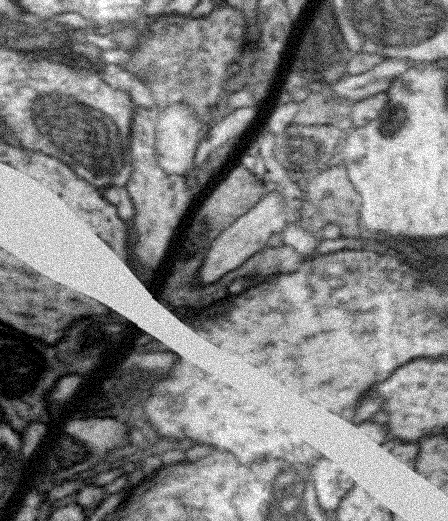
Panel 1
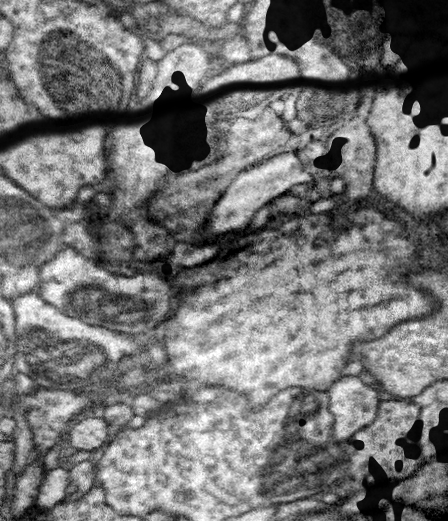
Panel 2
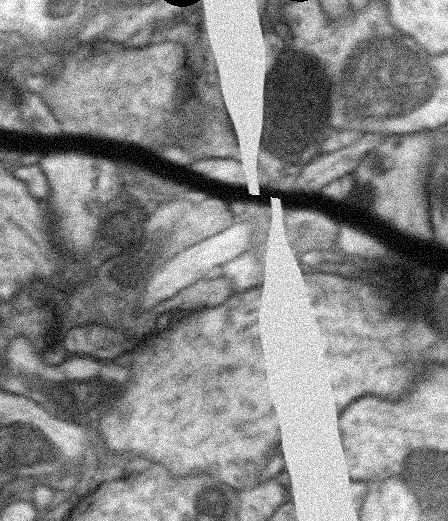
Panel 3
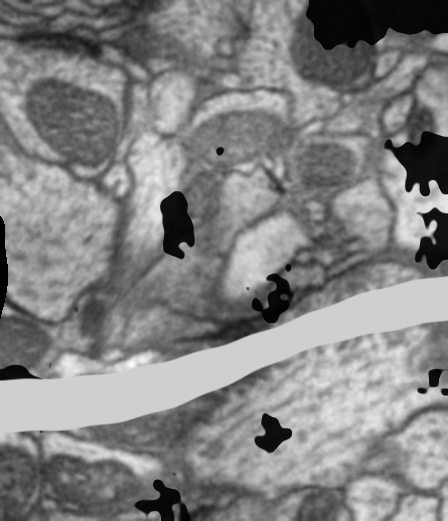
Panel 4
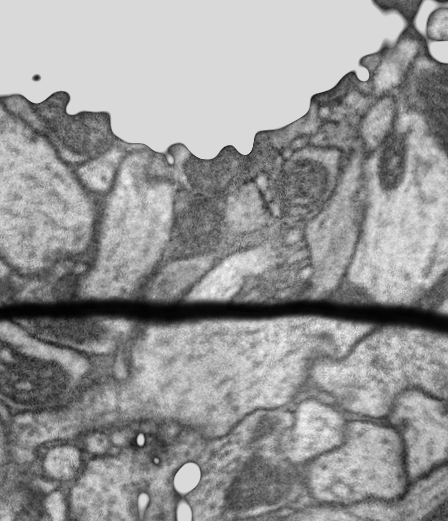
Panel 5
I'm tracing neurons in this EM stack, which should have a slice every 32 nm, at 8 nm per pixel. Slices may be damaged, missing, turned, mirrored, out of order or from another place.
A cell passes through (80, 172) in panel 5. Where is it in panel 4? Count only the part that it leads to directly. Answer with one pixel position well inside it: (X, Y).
(117, 176)

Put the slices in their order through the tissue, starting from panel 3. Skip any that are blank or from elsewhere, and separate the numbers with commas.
3, 1, 4, 2, 5

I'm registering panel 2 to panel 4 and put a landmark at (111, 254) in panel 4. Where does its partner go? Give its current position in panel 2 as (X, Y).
(106, 167)

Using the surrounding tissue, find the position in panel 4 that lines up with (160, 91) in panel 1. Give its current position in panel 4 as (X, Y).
(152, 61)

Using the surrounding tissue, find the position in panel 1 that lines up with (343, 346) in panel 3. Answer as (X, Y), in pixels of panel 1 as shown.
(381, 320)

